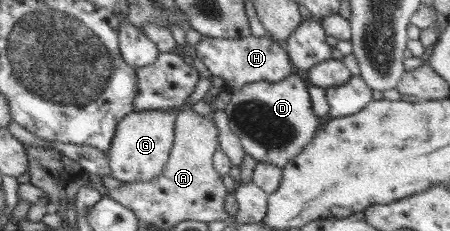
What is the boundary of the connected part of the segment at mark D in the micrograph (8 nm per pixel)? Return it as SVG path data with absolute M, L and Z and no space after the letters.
M291 73L281 81L256 81L232 90L224 110L231 131L239 137L245 154L257 162L268 162L282 168L313 141L322 128L322 122L312 110L308 86L308 81Z

